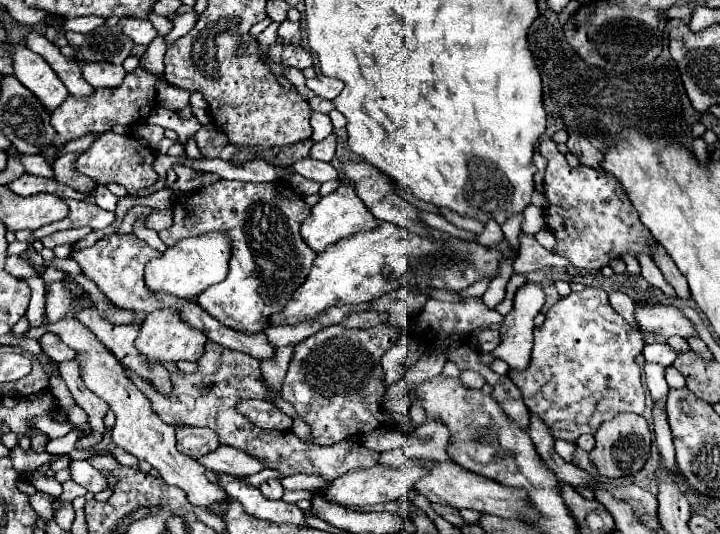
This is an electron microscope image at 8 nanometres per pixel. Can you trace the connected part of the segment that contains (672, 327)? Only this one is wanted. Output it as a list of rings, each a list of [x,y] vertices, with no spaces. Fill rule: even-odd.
[[[640,303],[640,305],[636,305],[634,317],[642,331],[648,331],[648,333],[654,333],[660,337],[680,335],[686,339],[690,335],[696,335],[694,325],[674,305]]]

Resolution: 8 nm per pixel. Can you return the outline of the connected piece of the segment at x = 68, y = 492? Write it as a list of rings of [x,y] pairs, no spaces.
[[[66,481],[62,487],[64,487],[64,491],[60,495],[62,501],[74,501],[78,495],[86,495],[86,489],[80,487],[80,485],[76,485],[74,481]]]

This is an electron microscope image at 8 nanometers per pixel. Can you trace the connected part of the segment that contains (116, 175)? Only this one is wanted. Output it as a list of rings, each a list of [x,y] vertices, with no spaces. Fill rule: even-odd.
[[[106,131],[102,137],[92,143],[86,151],[82,151],[76,159],[76,169],[82,175],[92,177],[94,181],[100,181],[102,185],[108,185],[112,181],[124,185],[128,193],[136,193],[140,189],[148,189],[158,181],[158,173],[154,171],[154,151],[150,147],[140,145],[140,141],[134,135],[118,135],[114,131]]]

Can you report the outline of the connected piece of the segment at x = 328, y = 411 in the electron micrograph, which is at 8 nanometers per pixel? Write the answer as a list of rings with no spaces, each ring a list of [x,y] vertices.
[[[342,325],[324,327],[316,335],[294,345],[294,355],[278,397],[292,403],[298,417],[314,427],[314,437],[320,445],[334,445],[348,435],[364,435],[380,425],[396,425],[404,433],[410,433],[408,415],[396,417],[380,411],[380,399],[384,395],[380,357],[396,341],[400,341],[398,331],[386,325],[372,329],[344,329]]]

